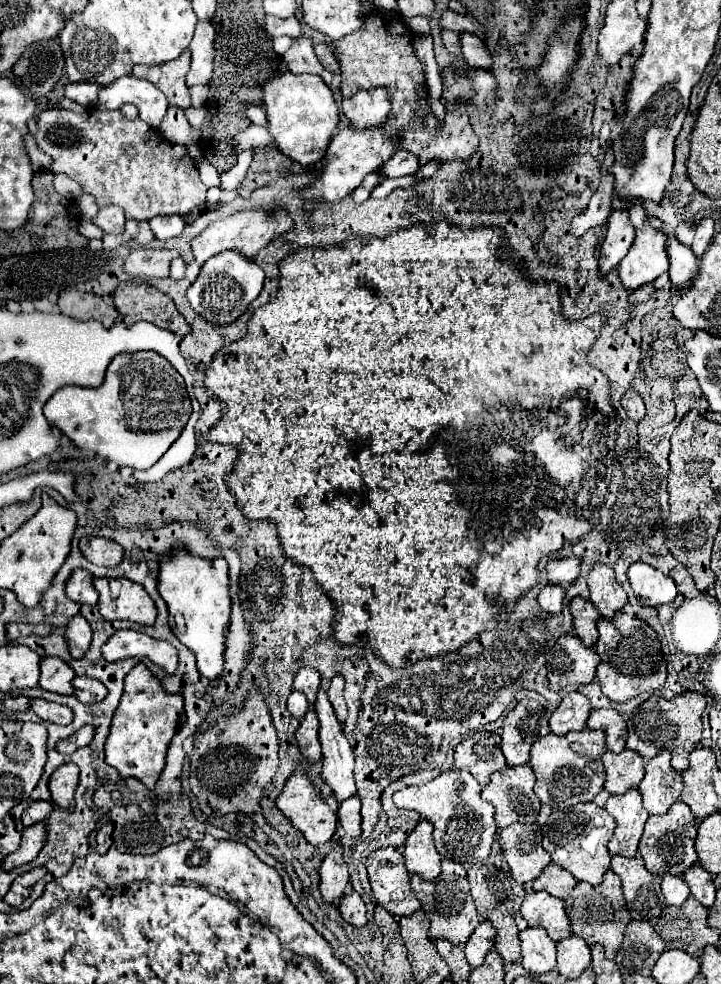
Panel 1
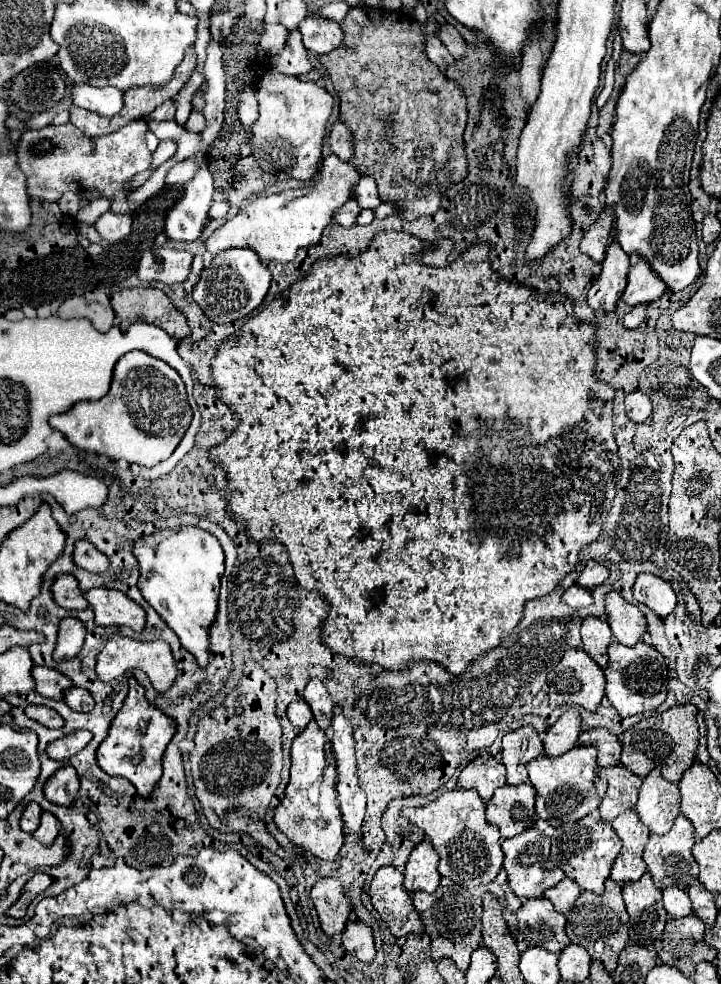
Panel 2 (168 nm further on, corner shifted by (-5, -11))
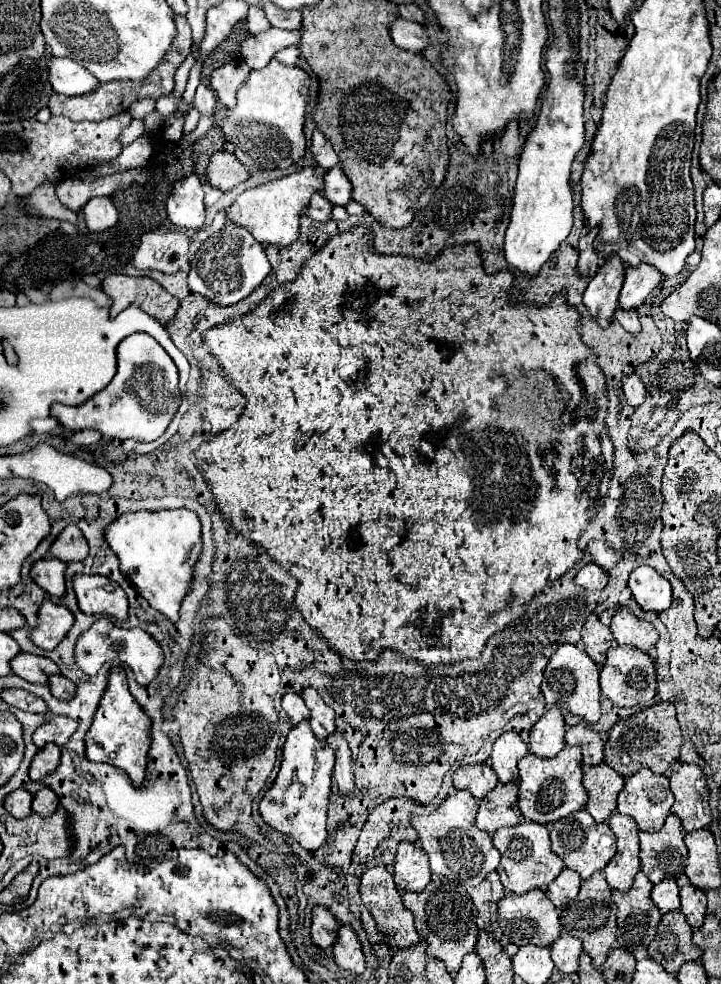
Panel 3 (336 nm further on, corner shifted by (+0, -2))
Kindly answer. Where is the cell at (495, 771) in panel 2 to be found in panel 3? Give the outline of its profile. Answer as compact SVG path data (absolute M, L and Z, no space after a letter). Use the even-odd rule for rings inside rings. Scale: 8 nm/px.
M487 763L463 765L453 773L455 789L467 789L477 799L483 799L497 783L499 783L499 779L497 779L493 767Z

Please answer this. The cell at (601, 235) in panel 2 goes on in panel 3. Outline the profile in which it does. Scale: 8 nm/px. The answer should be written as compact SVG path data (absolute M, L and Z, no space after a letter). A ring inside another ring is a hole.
M589 229L579 241L579 273L583 277L593 277L599 269L599 253L593 247L597 229Z

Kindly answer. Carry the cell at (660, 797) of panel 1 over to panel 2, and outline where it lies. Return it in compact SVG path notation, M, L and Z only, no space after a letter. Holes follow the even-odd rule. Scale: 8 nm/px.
M652 770L640 786L636 814L652 834L666 834L680 814L678 786L662 780L660 770Z

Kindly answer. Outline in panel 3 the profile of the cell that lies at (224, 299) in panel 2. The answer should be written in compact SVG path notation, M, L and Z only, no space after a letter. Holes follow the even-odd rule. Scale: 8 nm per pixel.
M229 223L221 231L213 233L195 253L195 259L191 261L189 287L191 291L203 295L205 299L225 307L249 297L263 283L269 271L271 265L265 257L263 245L257 243L245 227Z

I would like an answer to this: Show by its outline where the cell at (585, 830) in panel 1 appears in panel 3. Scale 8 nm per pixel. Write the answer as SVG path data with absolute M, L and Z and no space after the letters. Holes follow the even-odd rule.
M589 819L589 825L581 827L577 837L571 837L571 841L553 839L551 849L569 869L577 871L583 879L589 879L613 859L617 849L615 841L615 833L607 823L593 823Z

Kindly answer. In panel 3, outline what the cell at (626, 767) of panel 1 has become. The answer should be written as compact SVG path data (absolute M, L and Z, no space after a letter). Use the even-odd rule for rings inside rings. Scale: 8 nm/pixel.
M605 763L585 769L585 789L589 791L589 801L585 809L593 815L597 823L603 823L611 817L623 787L625 787L623 775L619 775Z

